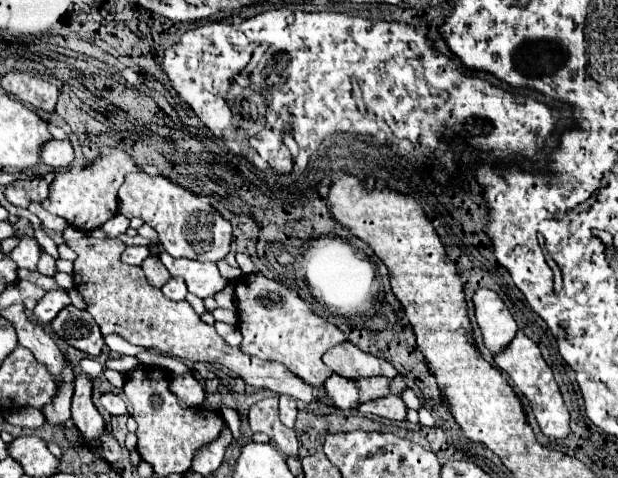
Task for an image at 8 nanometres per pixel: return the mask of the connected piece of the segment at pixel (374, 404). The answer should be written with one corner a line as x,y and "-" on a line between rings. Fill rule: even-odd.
398,395
378,397
374,401
360,403
356,409
358,409
360,415
376,415
376,417
394,419
394,421
406,419
406,405
404,405
404,401

